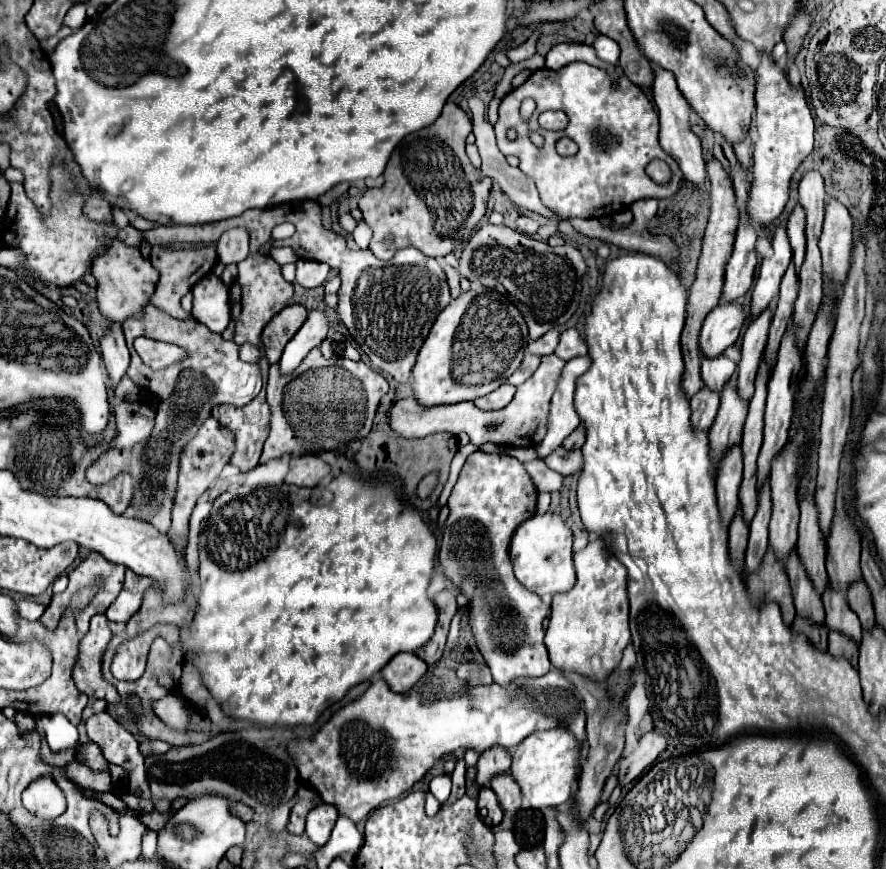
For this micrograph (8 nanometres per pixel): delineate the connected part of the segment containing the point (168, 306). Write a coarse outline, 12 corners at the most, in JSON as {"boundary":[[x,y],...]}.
{"boundary":[[215,245],[151,249],[161,273],[149,303],[175,319],[193,319],[181,297],[195,271],[217,261]]}

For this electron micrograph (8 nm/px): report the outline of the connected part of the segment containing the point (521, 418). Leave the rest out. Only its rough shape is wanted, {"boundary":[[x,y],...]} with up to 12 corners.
{"boundary":[[545,355],[513,401],[421,407],[395,401],[391,427],[407,439],[447,431],[471,443],[535,447],[563,359]]}

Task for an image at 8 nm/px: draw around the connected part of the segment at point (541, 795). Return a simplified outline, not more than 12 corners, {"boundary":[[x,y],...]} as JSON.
{"boundary":[[565,727],[531,733],[511,775],[531,807],[557,807],[579,781],[583,745]]}

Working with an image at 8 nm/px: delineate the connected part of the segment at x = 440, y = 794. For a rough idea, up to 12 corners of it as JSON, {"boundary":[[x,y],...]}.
{"boundary":[[451,777],[431,779],[431,793],[445,803],[451,793]]}

